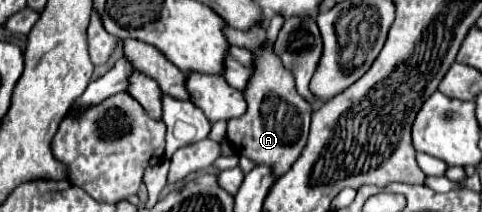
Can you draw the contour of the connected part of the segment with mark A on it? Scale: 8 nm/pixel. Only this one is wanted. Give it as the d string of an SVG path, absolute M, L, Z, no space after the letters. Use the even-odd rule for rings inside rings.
M226 28L226 36L230 38L230 44L234 46L244 46L250 50L258 48L256 54L256 72L250 82L250 86L244 90L244 98L248 102L248 110L242 118L228 120L228 140L240 156L250 158L256 166L270 166L272 174L278 178L286 174L294 160L302 154L306 140L308 140L308 130L310 130L310 116L312 116L312 106L296 92L294 78L292 74L274 58L272 46L260 48L264 40L264 28L254 28L250 34L242 34L234 28ZM270 100L270 110L264 110L264 102Z

